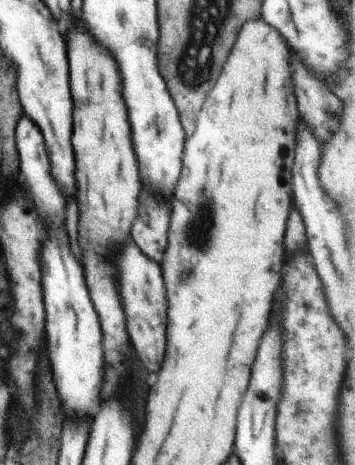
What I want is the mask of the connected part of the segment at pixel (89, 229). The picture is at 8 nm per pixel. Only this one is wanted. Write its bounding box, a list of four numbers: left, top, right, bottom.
[67,19,141,397]

